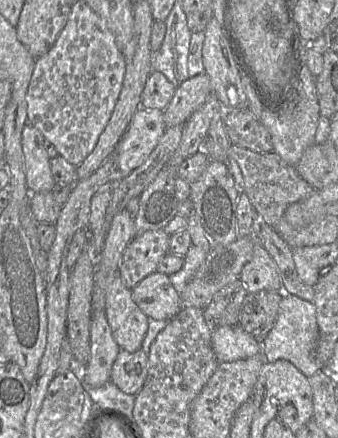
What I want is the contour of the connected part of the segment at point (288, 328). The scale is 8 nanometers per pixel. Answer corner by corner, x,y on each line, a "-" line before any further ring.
283,294
276,321
262,342
263,358
265,362
288,360
309,378
322,369
316,359
318,337
319,329
314,303
295,295

